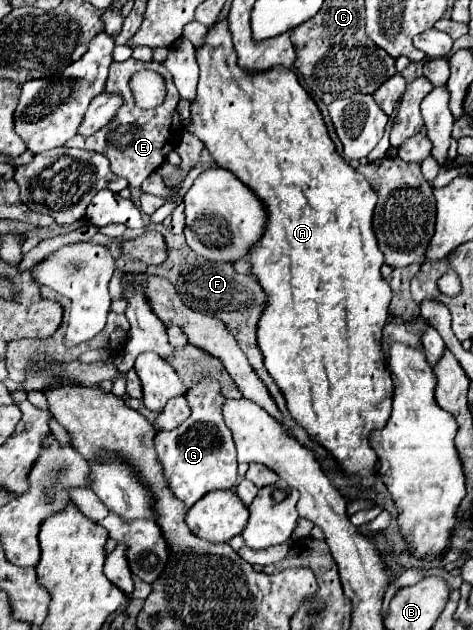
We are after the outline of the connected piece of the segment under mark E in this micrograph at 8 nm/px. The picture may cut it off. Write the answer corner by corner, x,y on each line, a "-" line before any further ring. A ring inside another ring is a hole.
126,60
126,62
112,62
110,66
110,74
108,74
108,82
106,82
106,90
112,92
120,92
124,96
124,106
116,112
116,118
112,118
112,122
108,122
108,126
104,126
104,130
98,130
96,134
82,138
76,136
72,138
72,142
68,142
66,146
70,148
86,148
92,152
100,152
110,160
110,168
114,174
122,176
128,180
131,187
140,187
142,182
162,166
162,162
166,160
166,154
170,150
174,150
180,142
180,134
182,134
182,124
176,118
176,104
180,100
180,94
174,86
172,74
160,64
160,62
140,62
140,60
-
148,68
154,70
158,74
162,74
162,78
166,80
166,100
162,106
154,108
154,110
142,110
134,104
134,94
130,90
130,78
134,72

